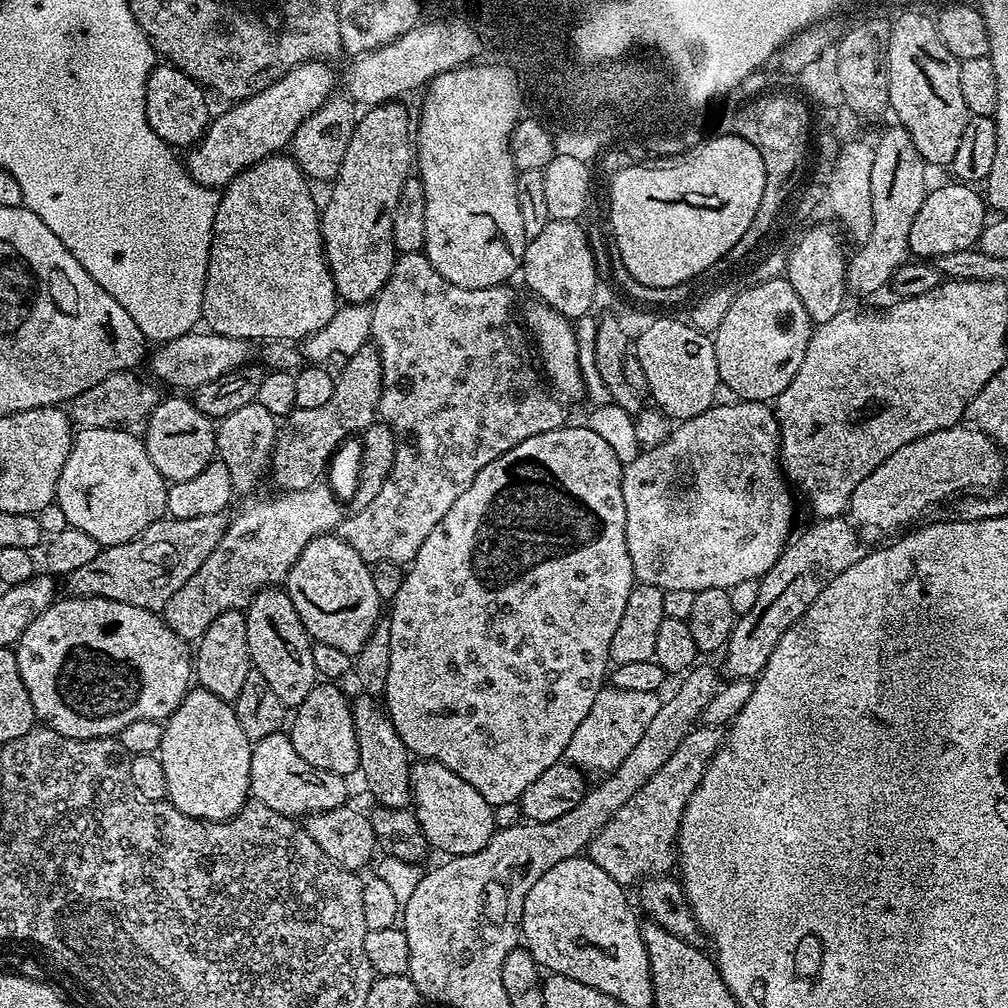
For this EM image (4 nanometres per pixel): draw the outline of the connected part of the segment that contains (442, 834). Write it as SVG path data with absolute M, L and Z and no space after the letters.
M420 760L412 765L412 799L414 801L414 813L417 822L420 823L421 832L425 836L425 842L429 849L437 848L440 852L445 852L445 857L465 856L466 854L478 854L478 850L482 850L482 846L486 846L486 842L490 842L493 832L498 827L498 821L494 813L493 805L486 802L486 798L482 798L482 794L478 794L478 790L474 790L474 786L470 786L470 782L462 782L462 778L458 778L458 774L454 774L454 770L450 770L446 766L442 766L433 760Z

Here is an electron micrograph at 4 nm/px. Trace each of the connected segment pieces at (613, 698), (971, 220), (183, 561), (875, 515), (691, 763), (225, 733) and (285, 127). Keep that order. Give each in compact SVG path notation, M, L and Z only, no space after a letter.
M611 686L601 688L598 698L594 698L594 706L590 706L590 714L586 714L578 730L574 730L574 738L570 738L570 746L566 746L564 751L564 760L588 774L614 771L622 758L626 758L630 750L638 746L638 738L642 738L654 714L658 714L661 703L661 697L654 692L641 694L638 690Z
M953 182L942 190L927 193L918 214L914 214L914 226L910 226L909 253L916 258L935 258L973 247L986 223L986 200L976 191L971 184Z
M222 512L205 514L202 518L165 518L154 522L130 542L101 547L100 553L86 562L86 566L78 566L78 570L68 573L67 591L73 596L97 596L126 602L126 606L138 606L151 612L162 610L166 602L186 586L194 570L210 558L214 546L222 542L229 523L229 517Z
M958 423L952 428L934 430L902 446L902 450L894 450L894 454L890 454L890 458L886 458L886 462L882 462L878 470L866 474L866 478L858 482L854 494L848 499L847 511L853 525L865 533L899 533L915 525L915 520L927 508L935 509L973 490L995 488L1005 479L1004 460L1005 453L977 428Z
M693 727L692 731L678 742L678 750L670 754L670 762L658 770L638 790L618 814L614 814L606 826L588 843L586 855L593 860L614 882L625 886L639 885L649 876L662 876L673 871L678 860L676 838L680 834L682 814L686 810L686 802L690 802L690 794L702 782L702 774L706 774L708 763L714 758L722 743L722 732L719 728Z
M199 686L184 695L174 714L163 721L159 758L166 770L168 800L182 814L199 820L228 820L250 793L250 758L253 741L242 734L235 707Z
M307 60L305 64L299 64L297 68L287 72L282 79L276 80L266 90L254 94L249 100L242 100L228 106L217 120L215 117L209 123L203 138L187 149L188 173L207 188L220 190L227 186L239 172L245 172L259 160L265 160L268 156L277 155L281 150L287 149L292 143L292 135L296 133L298 126L302 126L302 122L310 118L310 114L314 114L333 95L332 87L336 84L336 76L328 64L331 63L324 60Z

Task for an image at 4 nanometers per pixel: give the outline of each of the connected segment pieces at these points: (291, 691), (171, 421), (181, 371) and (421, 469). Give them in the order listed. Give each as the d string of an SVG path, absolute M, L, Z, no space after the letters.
M280 586L261 588L246 605L246 642L249 643L251 667L257 668L270 682L274 694L282 698L285 709L295 710L310 694L310 690L318 682L314 666L314 643L307 630L302 626L302 618L298 610L294 610L294 602L290 602L287 591Z
M172 394L172 397L161 399L158 407L148 415L146 423L143 425L142 439L146 450L150 454L150 462L158 466L158 474L162 474L164 479L177 484L186 482L186 478L194 478L194 474L199 474L206 470L206 466L216 456L216 430L213 421L209 420L206 414L202 414L192 405L191 399L184 400L180 394Z
M193 330L187 332L185 336L174 336L171 340L163 341L157 347L160 348L157 352L155 349L151 353L150 364L152 360L153 372L151 375L161 385L169 384L172 390L184 390L180 388L191 390L202 386L206 382L214 382L226 374L237 371L253 359L253 345L249 341L219 336L219 334L211 330L200 331Z
M401 252L397 255L396 265L388 281L384 283L384 289L376 296L374 303L371 305L372 310L372 332L371 343L380 351L380 361L382 362L383 376L382 394L380 395L380 406L378 409L378 416L383 423L389 425L393 432L396 433L396 457L394 458L394 466L390 470L390 478L386 478L386 486L382 486L382 491L374 497L370 506L366 506L362 510L352 512L345 515L340 524L334 529L335 535L339 536L342 542L346 542L346 546L354 546L354 550L358 550L358 554L367 560L369 565L377 564L383 560L392 560L395 564L403 565L404 560L407 562L415 561L418 550L422 550L422 542L426 542L426 538L430 535L430 530L434 530L434 526L438 526L438 522L442 522L442 518L450 511L450 506L454 506L454 502L458 502L458 497L466 490L470 490L470 486L474 482L474 478L478 478L480 471L486 467L490 462L494 462L494 458L498 458L502 454L506 454L506 450L514 450L514 446L518 446L518 442L526 442L526 438L534 438L534 434L546 434L550 430L558 430L565 427L566 420L564 420L564 408L561 397L546 383L545 377L542 375L541 369L538 367L537 361L534 359L534 352L531 347L524 348L524 336L526 340L526 332L522 327L521 321L512 317L512 307L516 304L516 296L511 292L511 287L499 284L498 286L490 286L482 290L470 290L466 286L454 286L454 282L446 282L446 278L442 278L442 274L438 274L438 270L434 270L434 266L430 266L427 256L423 252Z

